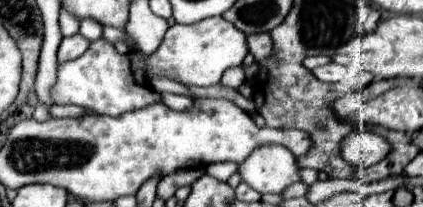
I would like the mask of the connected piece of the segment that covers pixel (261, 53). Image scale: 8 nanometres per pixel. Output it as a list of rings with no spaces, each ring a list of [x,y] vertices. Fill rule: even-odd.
[[[256,33],[246,37],[248,51],[254,55],[256,61],[264,61],[272,53],[272,39],[268,33]]]

